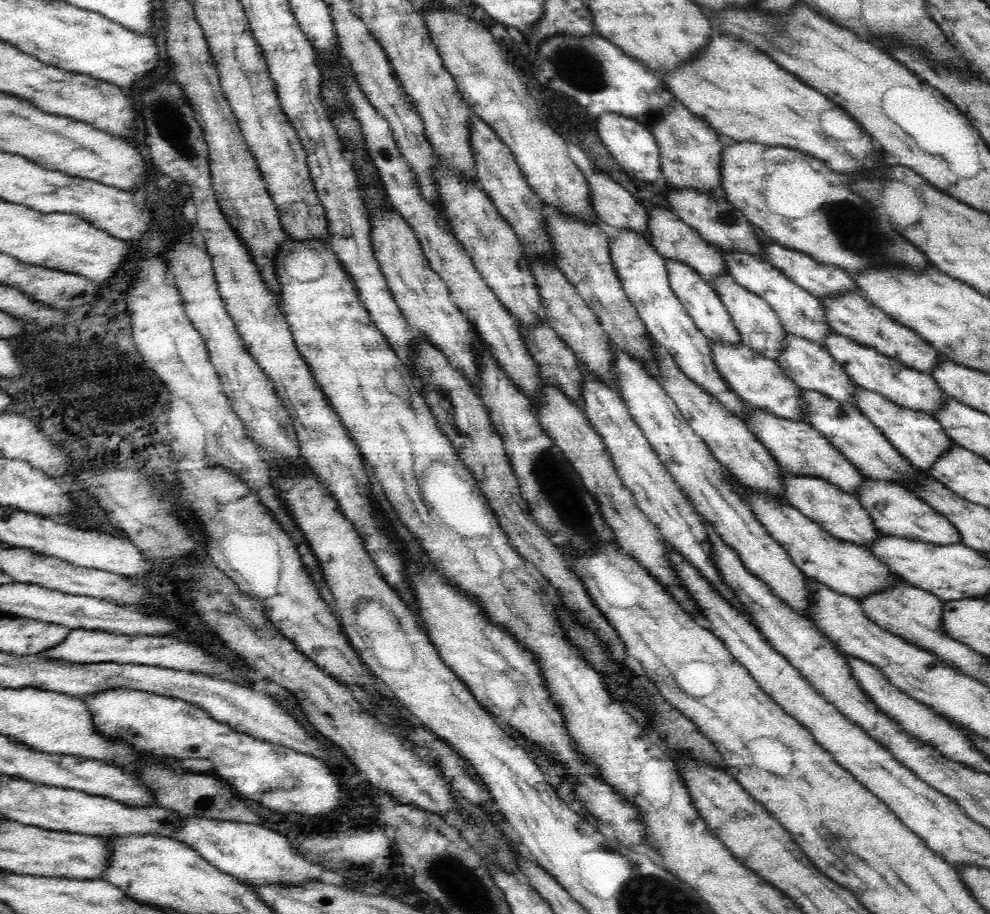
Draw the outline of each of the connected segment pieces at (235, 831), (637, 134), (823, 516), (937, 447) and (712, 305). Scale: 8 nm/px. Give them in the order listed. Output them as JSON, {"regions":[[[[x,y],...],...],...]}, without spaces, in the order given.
{"regions":[[[[185,817],[175,832],[175,838],[193,848],[203,860],[220,872],[252,887],[299,887],[308,881],[320,880],[325,871],[321,864],[312,863],[304,859],[297,850],[293,850],[287,837],[260,825],[208,820],[206,817]]],[[[602,114],[596,120],[600,139],[626,174],[646,183],[654,183],[663,178],[660,148],[652,132],[642,122],[635,122],[618,114]]],[[[784,473],[783,486],[785,486],[787,502],[804,516],[820,525],[820,528],[832,537],[871,550],[882,536],[861,502],[856,497],[842,492],[828,481],[818,479],[818,477]]],[[[857,388],[857,408],[870,419],[873,425],[892,443],[898,452],[905,456],[916,469],[929,471],[932,466],[953,448],[953,440],[946,434],[942,425],[932,415],[900,407],[880,394]]],[[[665,259],[668,278],[671,289],[682,303],[684,310],[692,317],[696,328],[704,333],[710,342],[720,345],[737,345],[741,343],[741,336],[734,324],[733,318],[730,316],[728,309],[722,304],[717,292],[706,283],[698,273],[678,260]]]]}

